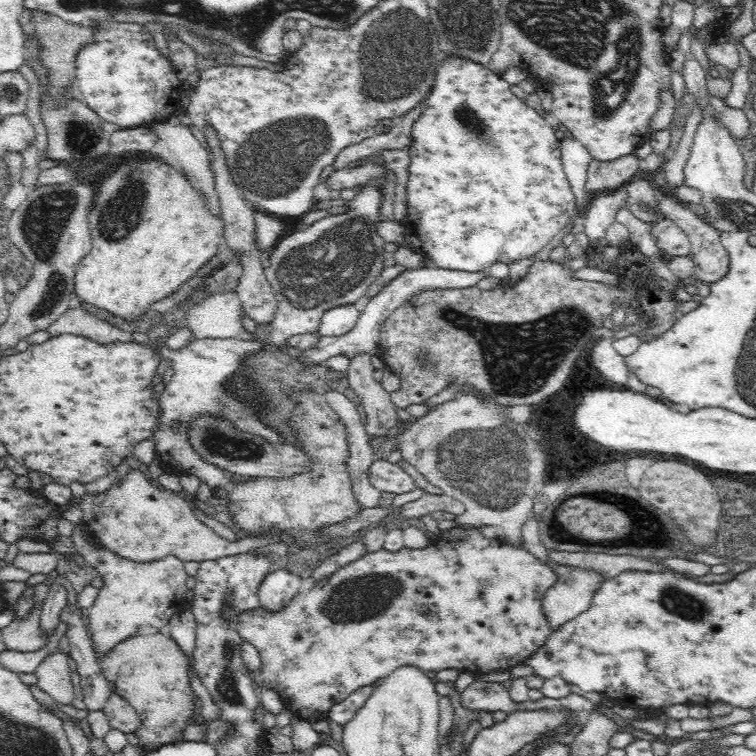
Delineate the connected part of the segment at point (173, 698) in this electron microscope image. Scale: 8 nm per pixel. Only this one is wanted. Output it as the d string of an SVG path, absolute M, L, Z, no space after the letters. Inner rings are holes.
M156 628L138 629L104 651L97 658L97 667L112 693L127 700L138 712L139 725L131 734L140 742L142 753L167 742L203 741L192 736L192 724L188 724L196 707L200 707L190 686L192 658L166 632Z

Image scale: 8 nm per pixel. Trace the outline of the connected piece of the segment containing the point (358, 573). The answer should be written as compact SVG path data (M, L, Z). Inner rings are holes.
M459 524L454 528L448 528L448 530L442 529L440 540L432 540L424 548L400 548L400 550L392 552L383 546L378 550L368 552L368 554L352 560L350 564L346 564L345 568L337 573L332 572L330 576L321 581L306 586L306 597L298 594L291 604L284 605L279 611L268 611L259 606L255 609L242 611L234 617L234 623L238 624L238 632L244 636L244 640L248 640L256 646L260 654L262 672L256 674L256 676L260 676L258 686L275 691L284 702L286 709L304 717L304 720L322 720L326 718L322 714L325 714L332 703L342 700L344 696L354 692L356 686L360 686L360 684L374 684L388 670L398 668L400 664L428 672L455 668L466 672L488 674L496 670L511 670L518 664L526 662L528 655L540 646L540 643L552 630L541 600L546 589L549 589L556 582L556 579L556 571L552 566L522 546L517 547L515 544L508 545L498 540L490 540L482 535L480 528ZM442 574L448 574L448 584L444 588L442 588Z

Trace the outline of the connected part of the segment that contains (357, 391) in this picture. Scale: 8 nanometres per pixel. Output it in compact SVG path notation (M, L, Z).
M372 355L349 358L344 384L360 400L364 412L364 429L371 436L386 436L399 422L399 410L390 403L387 392L374 377Z

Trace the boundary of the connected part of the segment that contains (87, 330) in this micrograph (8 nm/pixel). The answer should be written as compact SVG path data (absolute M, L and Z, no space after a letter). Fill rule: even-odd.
M84 308L62 312L45 330L50 337L61 334L82 336L98 343L132 343L134 337L106 320L90 314Z

